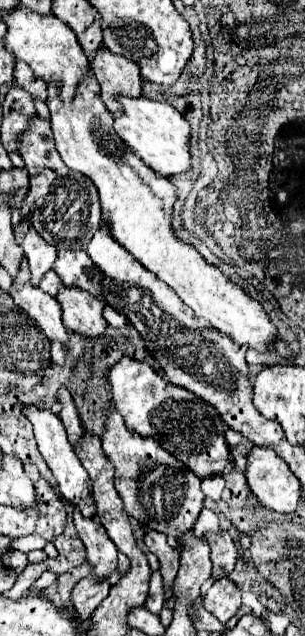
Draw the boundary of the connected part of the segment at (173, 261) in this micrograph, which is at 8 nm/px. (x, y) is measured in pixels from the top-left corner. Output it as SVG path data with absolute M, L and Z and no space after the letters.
M86 73L76 87L76 95L70 103L64 103L58 95L58 83L48 83L50 125L54 143L62 161L82 171L92 179L100 193L102 213L112 225L114 239L126 247L162 283L166 283L184 305L188 305L198 319L206 319L212 329L228 333L236 343L250 345L258 351L266 351L270 341L276 339L276 327L266 315L264 307L234 285L220 269L206 263L192 245L178 241L170 227L172 205L176 201L176 187L162 175L154 173L128 147L120 141L112 127L112 113L100 101L98 81L92 73Z

